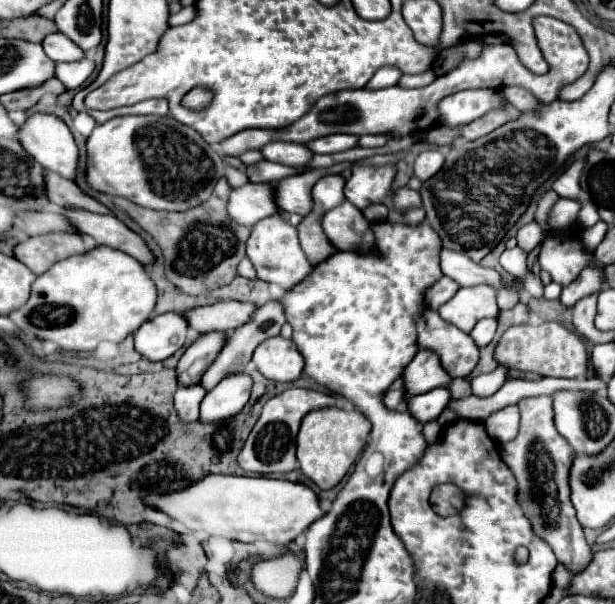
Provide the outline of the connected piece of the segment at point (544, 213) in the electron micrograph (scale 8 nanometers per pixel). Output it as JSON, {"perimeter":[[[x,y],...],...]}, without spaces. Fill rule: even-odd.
{"perimeter":[[[549,190],[544,192],[537,201],[535,221],[542,227],[546,234],[548,234],[551,229],[547,224],[548,213],[558,199],[558,194],[553,190]]]}

